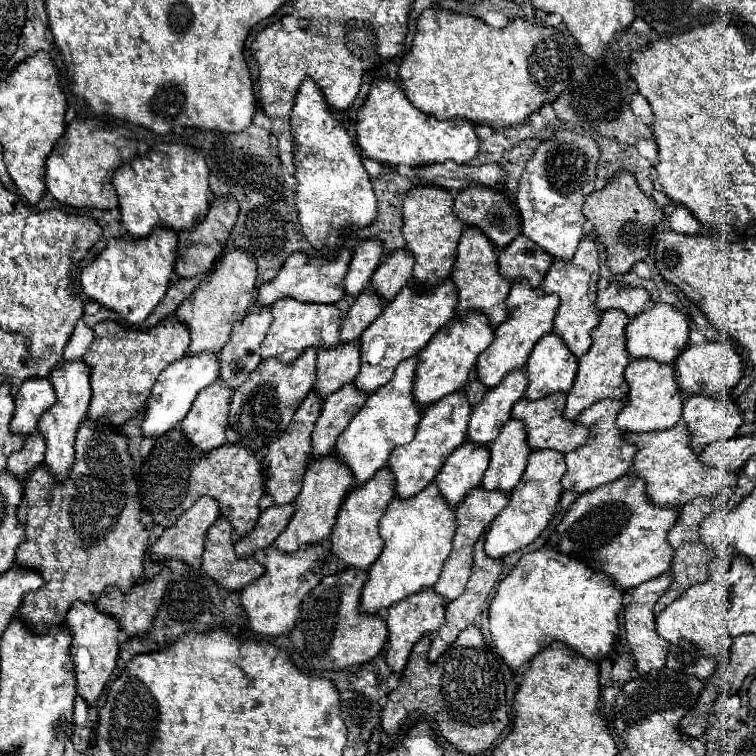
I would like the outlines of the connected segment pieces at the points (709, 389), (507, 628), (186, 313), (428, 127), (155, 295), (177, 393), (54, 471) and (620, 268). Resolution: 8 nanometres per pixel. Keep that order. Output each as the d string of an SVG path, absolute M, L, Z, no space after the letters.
M702 342L698 346L688 346L674 364L676 370L676 382L682 394L686 396L698 396L698 394L708 394L708 396L726 396L740 380L744 364L738 354L738 350L730 344L722 342Z
M540 548L536 552L524 554L514 570L500 582L498 594L490 602L490 642L502 656L504 664L518 672L522 664L530 662L540 650L548 648L552 642L564 642L580 656L600 662L610 654L618 636L618 612L622 608L622 590L614 588L608 576L590 570L586 564L560 554L554 548Z
M230 250L216 262L216 266L198 286L198 290L190 294L176 310L178 322L188 328L192 338L188 354L218 354L224 348L224 344L230 340L232 326L244 320L246 312L252 306L252 290L256 290L256 276L256 260L252 260L252 256L240 250Z
M382 78L372 82L370 94L358 112L356 142L366 158L372 158L384 166L394 168L398 166L420 168L428 164L440 164L446 160L466 164L480 150L480 140L474 132L472 122L460 118L438 122L436 118L414 108L394 80L382 80Z
M156 228L142 240L110 240L98 258L82 268L80 284L84 294L100 306L116 312L126 324L142 324L150 312L162 302L176 260L178 236L166 228Z
M184 356L182 360L170 364L164 372L160 372L148 400L144 420L140 424L144 438L158 438L178 426L184 416L190 412L192 402L196 400L198 392L212 384L218 378L218 356Z
M82 360L62 362L50 374L50 382L56 390L56 404L48 412L44 412L44 416L40 418L38 432L44 436L44 442L46 442L44 466L54 476L56 482L64 482L74 464L74 438L76 438L78 426L88 414L88 404L90 404L90 394L92 394L90 392L90 370Z
M620 170L602 190L592 192L586 198L584 216L594 224L594 234L606 248L606 266L610 268L610 272L626 274L636 262L648 256L654 228L662 222L664 212L652 198L648 198L638 188L636 178L630 172Z

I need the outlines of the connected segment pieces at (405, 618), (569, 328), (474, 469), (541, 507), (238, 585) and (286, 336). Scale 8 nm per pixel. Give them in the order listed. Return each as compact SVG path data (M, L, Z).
M434 588L430 590L424 590L422 594L416 594L416 596L410 596L408 600L392 606L386 610L386 626L388 626L388 646L386 646L386 664L388 668L394 672L394 674L400 674L404 668L406 668L406 662L408 662L408 654L412 650L412 646L424 638L426 634L438 634L438 630L442 628L444 624L444 600L442 596L438 596L434 592Z
M584 236L578 244L578 250L576 250L574 258L572 258L572 264L568 264L568 268L564 268L564 264L552 264L548 274L544 276L542 286L540 286L544 292L548 292L548 294L552 292L552 294L560 296L560 308L556 312L552 332L564 340L564 344L570 348L570 352L576 358L580 358L588 352L588 348L592 344L590 332L592 332L592 328L596 328L596 324L600 322L600 316L602 316L602 312L594 306L596 282L600 278L598 272L600 272L600 268L598 268L598 250L594 246L594 240Z
M466 442L446 458L444 466L434 478L434 484L440 488L450 508L456 508L470 490L478 488L488 462L488 448L476 448L476 444Z
M530 452L526 472L522 474L520 482L510 494L508 506L494 518L486 532L486 542L484 542L484 552L494 558L502 560L504 556L518 552L520 548L532 544L548 526L550 516L556 512L560 494L562 494L562 484L560 478L566 472L564 464L564 454L560 452Z
M218 518L210 526L202 556L202 572L222 588L238 592L256 582L264 574L264 566L260 566L254 558L240 560L234 556L232 534L234 532L232 526L228 526L228 520Z
M284 298L270 308L270 314L274 322L270 324L268 334L262 342L262 360L276 358L278 362L292 364L308 348L334 348L340 342L338 330L342 324L342 312L334 304L306 304L292 298Z

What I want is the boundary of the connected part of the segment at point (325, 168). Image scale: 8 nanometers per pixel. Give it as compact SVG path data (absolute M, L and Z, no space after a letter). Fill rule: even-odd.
M304 80L294 100L290 116L294 136L294 166L296 166L296 206L302 232L308 242L322 252L338 248L338 230L344 224L352 228L366 228L376 220L378 206L372 190L368 172L362 166L358 148L350 140L346 128L332 116L322 90L312 82Z

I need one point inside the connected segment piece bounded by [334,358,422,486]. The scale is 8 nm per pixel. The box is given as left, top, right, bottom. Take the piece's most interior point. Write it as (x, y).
(389, 418)

